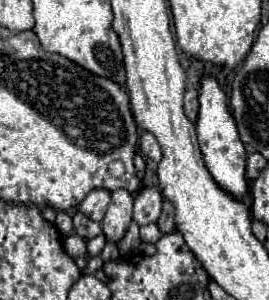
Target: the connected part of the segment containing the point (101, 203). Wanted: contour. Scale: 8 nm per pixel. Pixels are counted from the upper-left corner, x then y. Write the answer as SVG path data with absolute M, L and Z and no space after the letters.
M98 188L98 190L92 190L92 192L82 200L82 204L78 206L78 210L80 210L82 214L86 214L88 218L100 222L100 220L104 218L104 214L106 214L108 204L110 204L110 192L104 190L104 188Z

